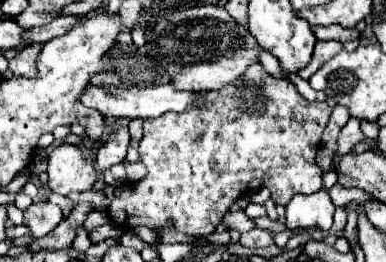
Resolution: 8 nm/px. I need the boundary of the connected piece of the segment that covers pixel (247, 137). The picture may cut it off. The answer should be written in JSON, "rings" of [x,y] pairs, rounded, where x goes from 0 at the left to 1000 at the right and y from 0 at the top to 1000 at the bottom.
{"rings":[[[676,244],[640,260],[619,321],[593,321],[567,351],[536,351],[536,366],[557,366],[547,412],[484,412],[484,427],[469,435],[433,427],[402,458],[370,458],[360,588],[381,634],[381,672],[360,695],[298,718],[298,763],[282,802],[303,863],[334,863],[345,878],[376,863],[407,908],[417,908],[427,878],[484,901],[541,901],[598,779],[650,725],[692,710],[707,740],[707,771],[744,786],[764,740],[811,740],[837,718],[837,649],[816,626],[816,588],[858,443],[847,389],[795,389],[749,305],[707,298]]]}

